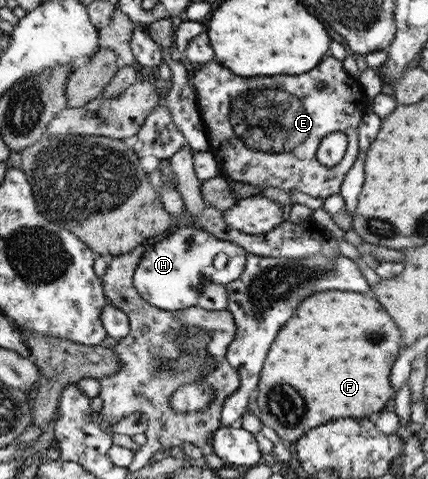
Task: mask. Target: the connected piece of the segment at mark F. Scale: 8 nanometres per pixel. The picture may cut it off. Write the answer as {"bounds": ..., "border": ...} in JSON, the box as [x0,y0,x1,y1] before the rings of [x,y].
{"bounds":[255,290,402,445],"border":[[[329,290],[312,294],[308,298],[304,298],[296,308],[294,316],[280,329],[276,337],[274,350],[270,350],[270,358],[266,358],[264,369],[261,371],[261,381],[257,386],[258,397],[255,398],[256,406],[260,410],[261,423],[268,428],[272,428],[274,432],[281,438],[281,440],[288,445],[295,443],[298,438],[305,432],[309,432],[315,426],[326,424],[340,418],[369,418],[373,413],[382,411],[389,401],[395,401],[397,392],[392,384],[390,384],[390,372],[392,372],[392,364],[398,358],[400,352],[400,342],[402,342],[402,331],[398,329],[394,319],[386,313],[386,309],[382,307],[378,299],[371,298],[365,293],[358,292],[344,292],[342,290]]]}

